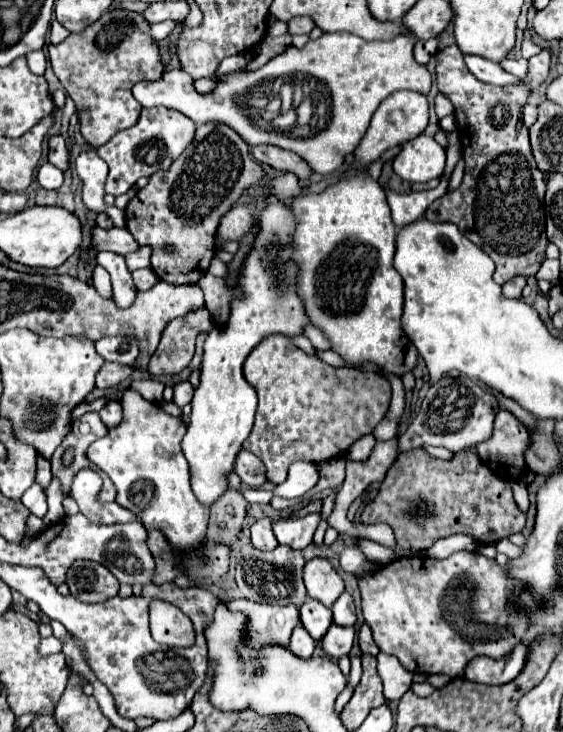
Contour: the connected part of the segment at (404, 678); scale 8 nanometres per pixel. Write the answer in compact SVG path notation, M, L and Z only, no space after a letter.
M385 652L377 654L377 672L383 682L383 692L387 700L399 700L409 686L413 684L413 676L395 656L387 656Z

